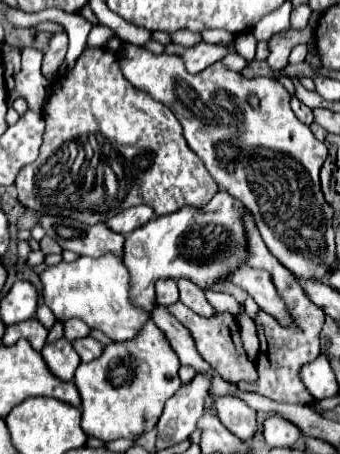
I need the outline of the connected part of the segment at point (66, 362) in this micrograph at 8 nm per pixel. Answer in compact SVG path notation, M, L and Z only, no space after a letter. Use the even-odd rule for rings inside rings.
M61 338L57 344L49 344L41 350L49 370L61 378L61 380L73 380L73 374L77 370L77 366L81 364L79 354L75 352L73 344L67 338Z

